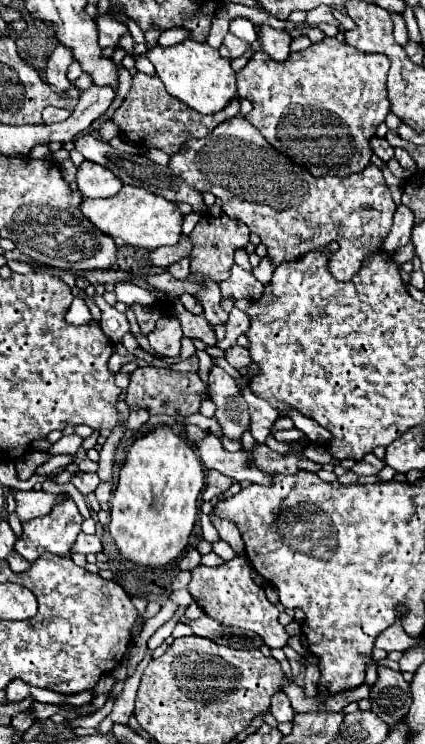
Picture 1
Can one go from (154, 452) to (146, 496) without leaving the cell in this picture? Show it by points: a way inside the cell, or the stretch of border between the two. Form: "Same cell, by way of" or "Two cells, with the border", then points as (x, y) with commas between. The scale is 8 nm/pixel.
Same cell, by way of (146, 494)

